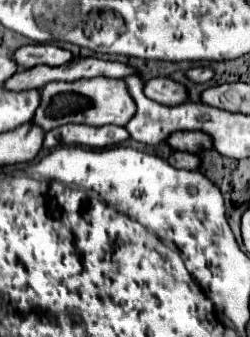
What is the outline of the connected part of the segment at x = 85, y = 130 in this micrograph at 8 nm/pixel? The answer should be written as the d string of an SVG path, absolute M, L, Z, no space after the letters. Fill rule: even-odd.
M62 125L44 135L44 149L54 149L54 147L64 147L64 145L84 145L84 147L110 147L126 141L130 135L126 135L124 127L114 127L114 125L102 125L102 127L92 127L92 125Z

